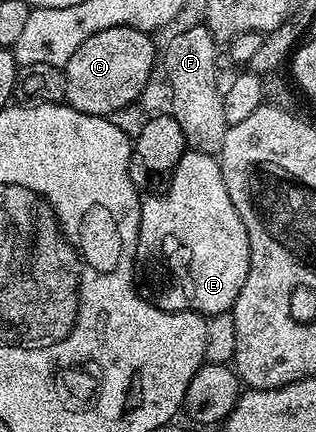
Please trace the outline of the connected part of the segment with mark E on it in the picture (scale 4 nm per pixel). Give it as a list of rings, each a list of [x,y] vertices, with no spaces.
[[[188,149],[169,172],[168,181],[182,181],[180,187],[184,189],[178,193],[182,199],[180,203],[188,203],[188,221],[184,221],[182,215],[174,215],[174,219],[168,221],[168,253],[172,259],[168,270],[172,273],[172,285],[169,285],[171,292],[164,297],[162,310],[194,311],[203,317],[233,312],[236,297],[240,297],[240,289],[244,289],[244,277],[248,277],[250,246],[244,221],[240,221],[240,213],[236,213],[236,205],[232,205],[232,197],[228,197],[221,162],[208,153]]]

